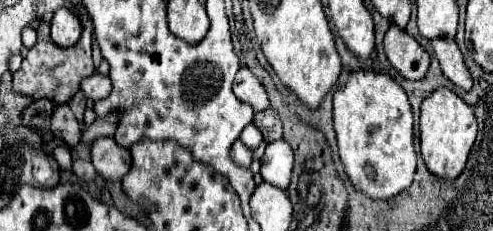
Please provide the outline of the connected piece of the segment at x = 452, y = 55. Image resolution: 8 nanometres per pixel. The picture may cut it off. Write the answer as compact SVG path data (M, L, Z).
M435 39L435 41L431 41L431 45L433 45L433 51L439 59L443 75L455 87L459 87L463 91L469 91L471 85L473 85L473 79L471 79L465 63L463 63L463 55L461 55L457 43L453 39L447 39L447 41L445 39Z

